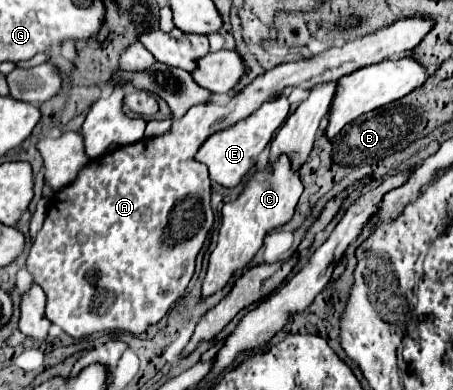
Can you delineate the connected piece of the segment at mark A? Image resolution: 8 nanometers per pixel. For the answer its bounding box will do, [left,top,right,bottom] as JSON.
[26,17,434,339]

